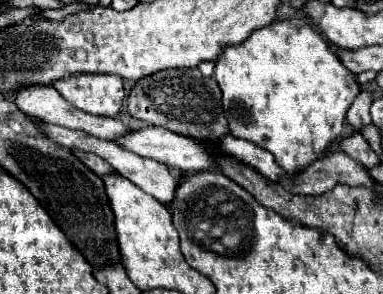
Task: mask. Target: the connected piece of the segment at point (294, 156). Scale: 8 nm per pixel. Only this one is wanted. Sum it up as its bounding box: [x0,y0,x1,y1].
[214,18,360,174]

